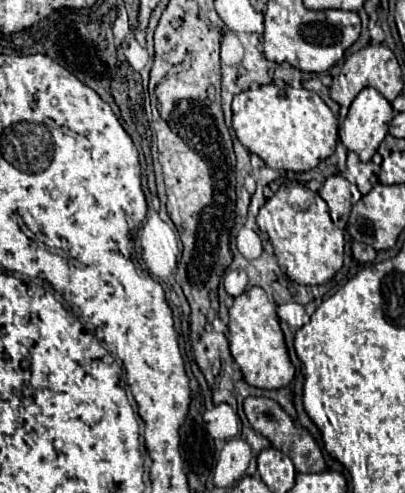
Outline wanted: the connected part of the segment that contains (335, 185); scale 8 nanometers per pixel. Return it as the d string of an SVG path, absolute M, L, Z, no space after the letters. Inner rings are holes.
M334 175L324 181L324 185L320 187L318 193L328 203L330 217L332 217L334 225L338 229L344 229L350 209L362 198L356 185L348 183L342 175Z

